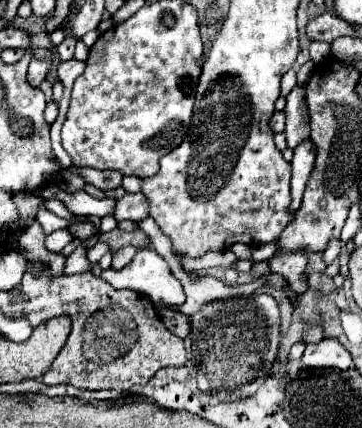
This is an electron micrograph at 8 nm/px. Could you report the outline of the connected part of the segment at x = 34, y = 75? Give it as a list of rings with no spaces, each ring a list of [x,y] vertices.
[[[45,49],[35,51],[35,53],[33,53],[33,59],[31,59],[31,63],[29,63],[29,71],[27,71],[27,81],[29,81],[29,85],[39,87],[39,85],[43,83],[45,75],[47,75],[49,65],[51,65],[51,55],[49,55],[49,51],[45,51]]]

